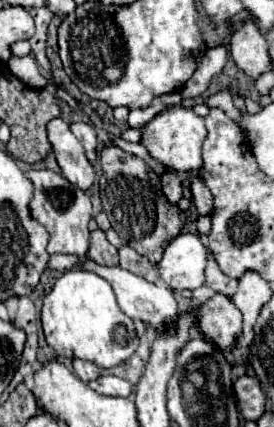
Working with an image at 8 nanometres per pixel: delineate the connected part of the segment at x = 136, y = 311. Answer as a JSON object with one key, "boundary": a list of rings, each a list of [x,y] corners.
{"boundary":[[[92,259],[80,261],[80,263],[76,265],[76,269],[92,271],[92,273],[100,275],[102,279],[106,279],[106,281],[112,285],[114,293],[116,293],[116,299],[118,299],[120,309],[122,309],[128,317],[132,317],[132,319],[146,321],[148,325],[152,325],[152,327],[158,329],[158,327],[162,327],[164,323],[172,323],[174,317],[178,315],[178,311],[176,311],[176,301],[174,301],[174,297],[172,297],[172,289],[168,289],[168,287],[164,287],[164,285],[148,283],[146,279],[142,279],[142,277],[138,277],[138,275],[134,275],[134,273],[130,273],[130,271],[126,271],[126,269],[122,269],[122,267],[118,267],[118,265],[116,265],[116,267],[98,265],[98,263],[92,261]]]}

